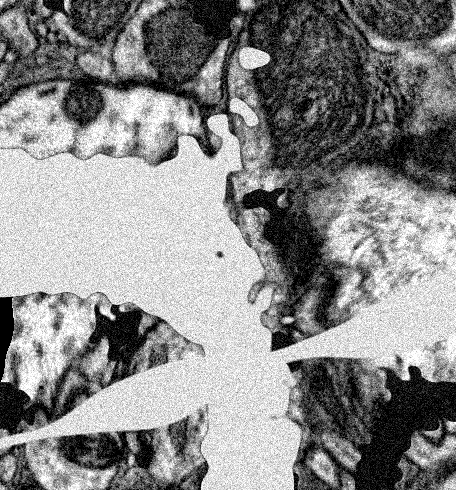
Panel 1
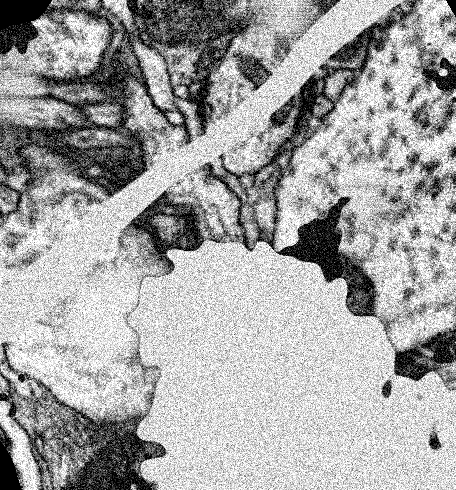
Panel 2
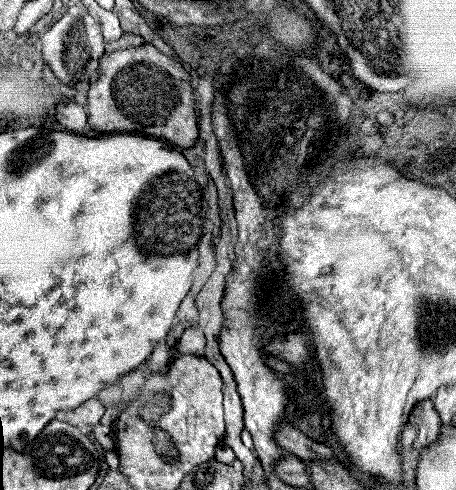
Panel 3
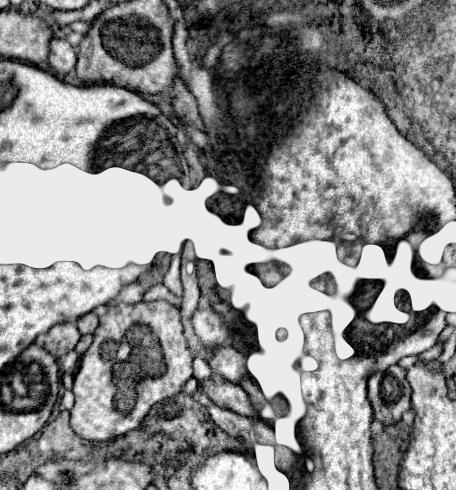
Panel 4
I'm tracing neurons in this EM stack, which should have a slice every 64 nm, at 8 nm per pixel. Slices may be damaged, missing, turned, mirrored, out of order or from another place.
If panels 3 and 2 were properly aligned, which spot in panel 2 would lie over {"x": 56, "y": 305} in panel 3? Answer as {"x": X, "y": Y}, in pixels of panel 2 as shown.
{"x": 405, "y": 190}

